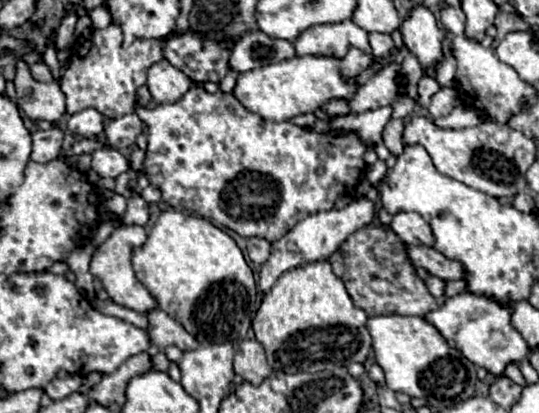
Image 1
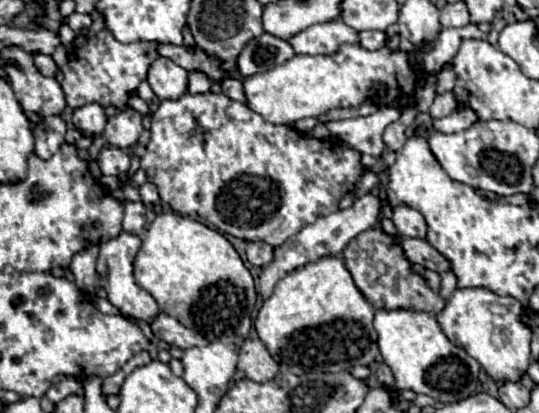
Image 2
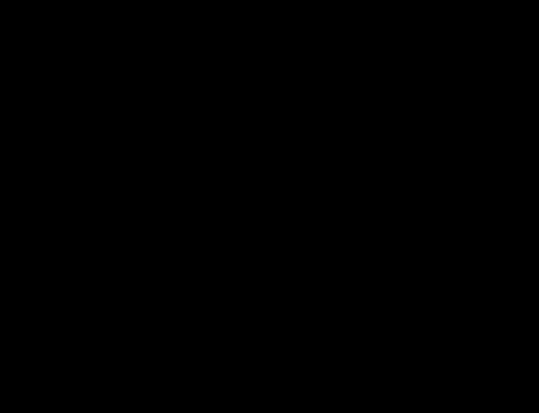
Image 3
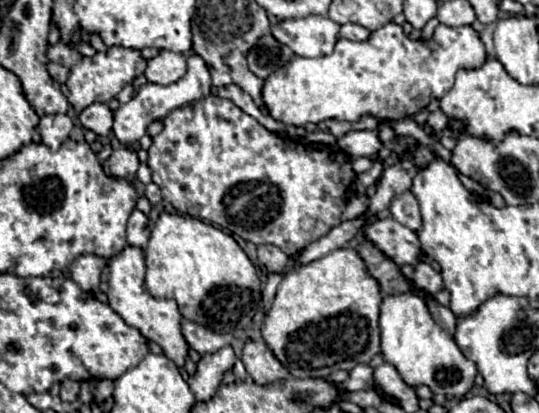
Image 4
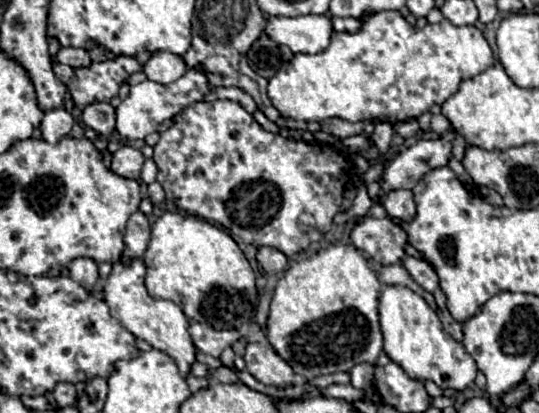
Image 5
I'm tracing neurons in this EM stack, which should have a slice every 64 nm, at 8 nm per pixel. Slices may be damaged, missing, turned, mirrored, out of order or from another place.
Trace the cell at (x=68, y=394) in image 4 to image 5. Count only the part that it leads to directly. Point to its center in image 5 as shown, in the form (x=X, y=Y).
(x=65, y=395)

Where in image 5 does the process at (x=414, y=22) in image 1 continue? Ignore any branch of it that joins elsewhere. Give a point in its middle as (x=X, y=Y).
(x=420, y=2)

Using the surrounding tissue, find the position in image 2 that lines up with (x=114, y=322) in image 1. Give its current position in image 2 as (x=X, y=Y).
(x=113, y=322)

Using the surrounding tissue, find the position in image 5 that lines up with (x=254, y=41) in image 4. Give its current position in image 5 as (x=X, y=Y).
(x=252, y=42)

